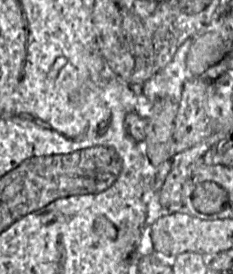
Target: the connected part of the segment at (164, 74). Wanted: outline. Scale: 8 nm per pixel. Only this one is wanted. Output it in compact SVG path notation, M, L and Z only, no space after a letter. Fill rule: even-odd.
M194 37L184 41L172 60L143 83L142 94L148 103L162 98L169 98L175 103L180 103L183 85L186 80L193 76L186 66L186 57L193 40Z

